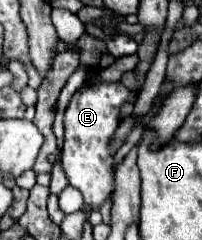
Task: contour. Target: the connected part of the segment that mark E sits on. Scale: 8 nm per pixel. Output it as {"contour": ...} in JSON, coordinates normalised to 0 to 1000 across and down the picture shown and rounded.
{"contour":[[[520,346],[500,354],[401,354],[312,479],[312,521],[322,521],[322,588],[312,588],[312,629],[302,629],[302,688],[312,713],[342,746],[342,771],[401,796],[421,846],[450,871],[480,871],[510,838],[550,821],[559,796],[559,638],[530,621],[579,521],[589,521],[589,438],[609,421],[658,413],[668,396],[599,346]]]}

